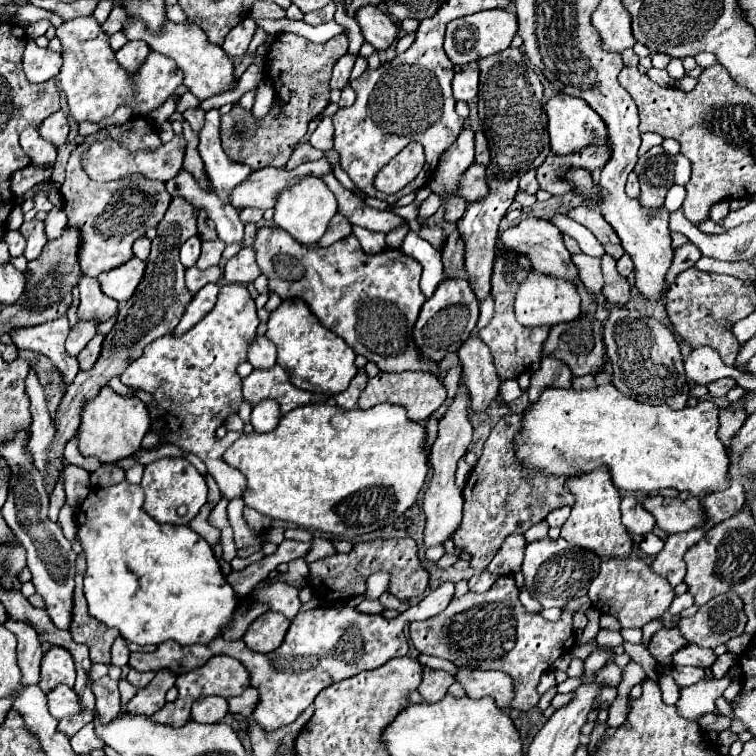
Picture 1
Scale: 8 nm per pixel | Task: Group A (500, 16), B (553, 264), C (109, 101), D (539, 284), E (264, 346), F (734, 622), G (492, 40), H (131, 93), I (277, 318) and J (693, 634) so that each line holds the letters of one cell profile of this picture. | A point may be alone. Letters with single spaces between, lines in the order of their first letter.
A G
B
C H
D
E
F J
I

